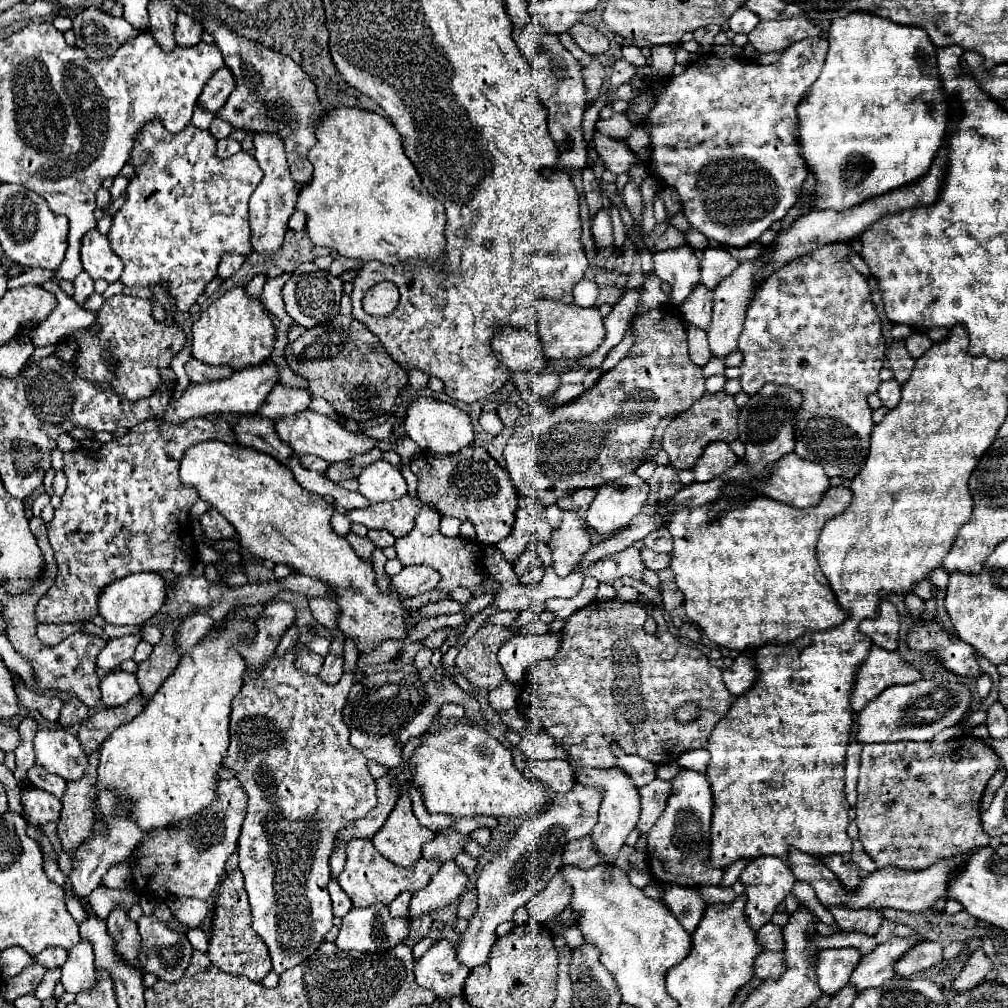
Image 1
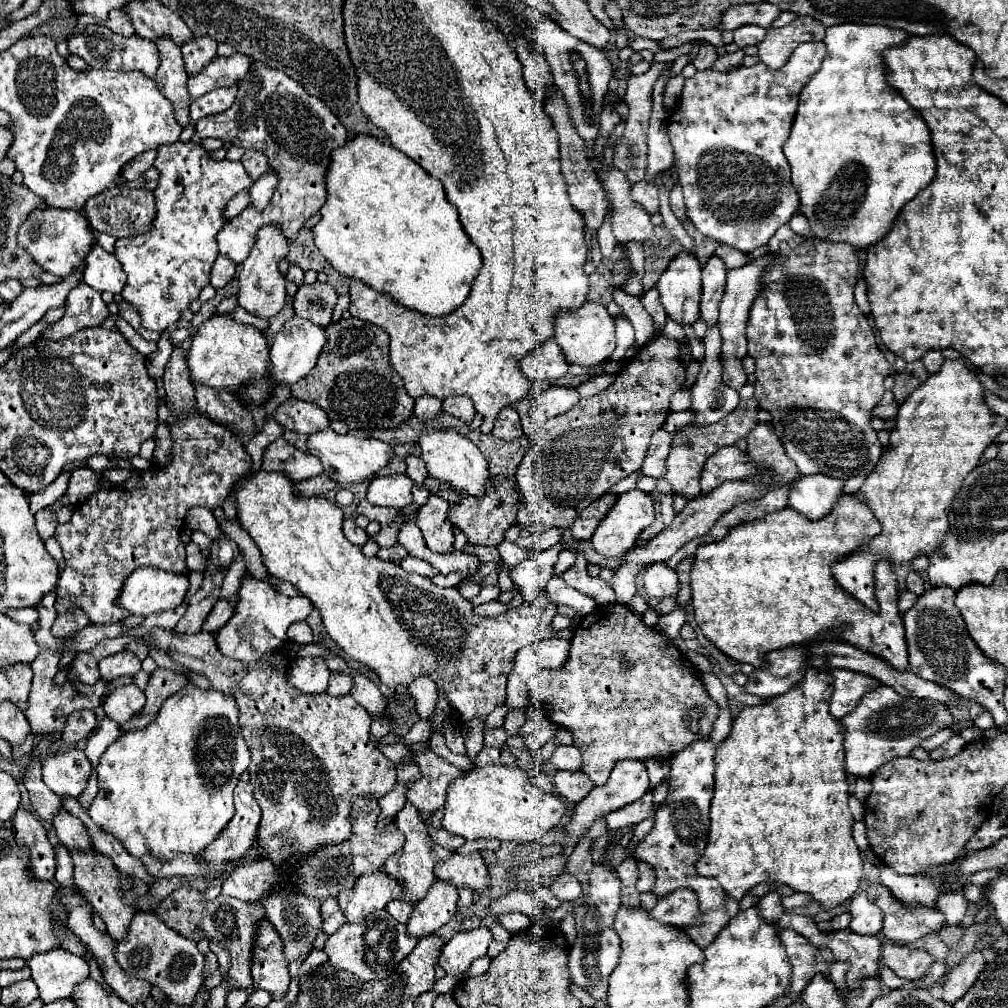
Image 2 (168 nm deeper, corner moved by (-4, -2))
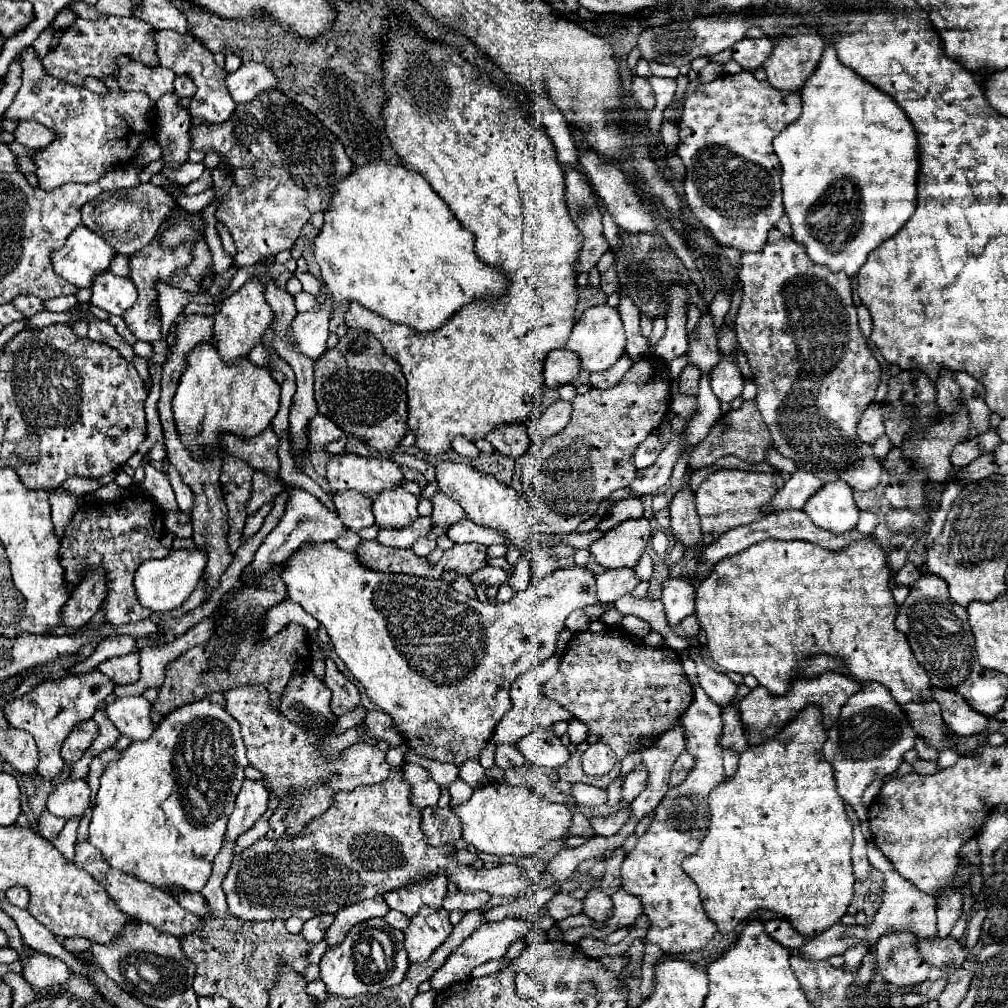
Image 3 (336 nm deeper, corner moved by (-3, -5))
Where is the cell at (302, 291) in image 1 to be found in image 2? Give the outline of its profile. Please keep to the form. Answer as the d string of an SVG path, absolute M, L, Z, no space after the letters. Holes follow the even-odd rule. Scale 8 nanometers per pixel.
M317 280L313 284L303 284L299 288L293 310L299 318L325 328L331 324L337 298L337 290L331 284Z

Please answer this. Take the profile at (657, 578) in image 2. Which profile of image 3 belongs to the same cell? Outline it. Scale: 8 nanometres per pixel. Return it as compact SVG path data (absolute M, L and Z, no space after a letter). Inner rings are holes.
M666 579L662 589L662 603L670 627L678 625L684 617L694 613L694 599L696 599L694 583L684 579Z

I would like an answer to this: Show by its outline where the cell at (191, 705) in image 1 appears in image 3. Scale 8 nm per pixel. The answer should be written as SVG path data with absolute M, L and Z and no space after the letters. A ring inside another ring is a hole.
M210 699L184 705L162 719L152 739L132 741L118 761L108 763L100 777L88 843L102 853L112 869L146 881L164 893L202 891L210 879L214 857L224 843L226 825L234 811L246 765L240 725L224 707Z

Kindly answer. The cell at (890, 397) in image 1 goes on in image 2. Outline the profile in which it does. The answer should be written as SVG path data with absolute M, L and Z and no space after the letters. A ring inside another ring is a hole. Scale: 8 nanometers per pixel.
M885 392L883 400L877 404L877 408L873 408L873 414L875 416L881 416L883 420L893 420L897 416L897 412L899 412L897 400L889 392Z

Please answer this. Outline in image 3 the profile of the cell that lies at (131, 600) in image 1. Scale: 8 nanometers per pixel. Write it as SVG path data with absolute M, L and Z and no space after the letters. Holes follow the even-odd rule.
M200 547L172 549L162 559L144 561L138 567L136 579L134 579L134 587L136 587L136 595L138 595L140 603L144 603L144 607L148 607L152 611L172 611L172 609L180 607L190 597L190 593L196 589L196 583L204 573L206 561L208 561L208 557Z

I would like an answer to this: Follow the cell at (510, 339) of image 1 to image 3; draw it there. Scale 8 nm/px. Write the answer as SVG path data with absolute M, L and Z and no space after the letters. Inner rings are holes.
M568 349L550 351L544 363L544 379L550 389L558 389L574 381L580 373L580 357Z

